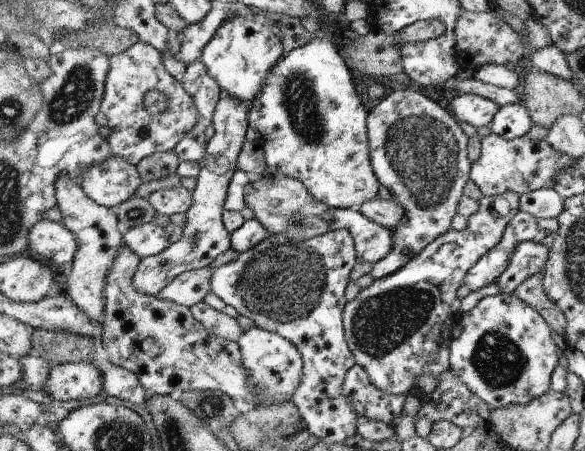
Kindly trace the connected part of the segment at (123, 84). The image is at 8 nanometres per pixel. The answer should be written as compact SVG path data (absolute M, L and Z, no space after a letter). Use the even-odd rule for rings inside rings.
M143 41L127 52L112 56L103 113L112 129L108 140L114 156L129 159L138 166L158 152L174 151L198 125L201 116L182 79L168 71L163 53ZM153 91L169 97L169 108L164 113L151 114L147 108L146 98Z

